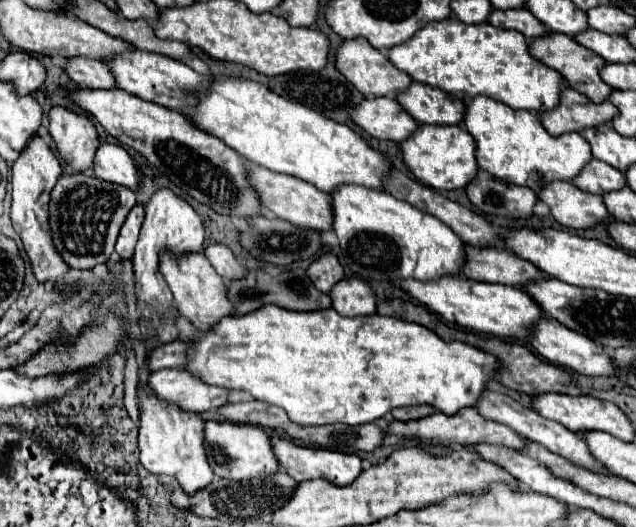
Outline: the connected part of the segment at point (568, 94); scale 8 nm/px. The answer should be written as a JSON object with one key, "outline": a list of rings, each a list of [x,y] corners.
{"outline":[[[567,87],[561,93],[561,103],[551,109],[541,113],[543,127],[551,135],[563,135],[571,131],[583,131],[595,125],[603,125],[613,121],[619,115],[619,109],[611,105],[609,101],[597,105],[589,101],[583,93]]]}

